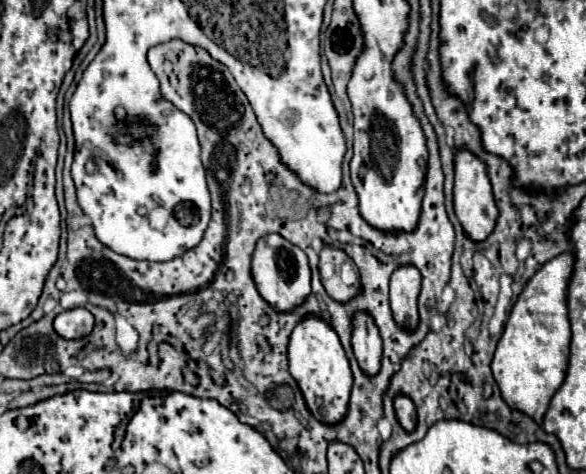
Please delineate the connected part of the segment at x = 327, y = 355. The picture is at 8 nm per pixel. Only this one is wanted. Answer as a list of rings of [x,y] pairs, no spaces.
[[[306,316],[292,332],[288,346],[290,374],[298,382],[302,396],[306,400],[308,410],[316,420],[324,424],[338,424],[344,420],[348,412],[350,388],[352,388],[352,372],[346,358],[346,352],[336,336],[336,332],[320,318]]]

